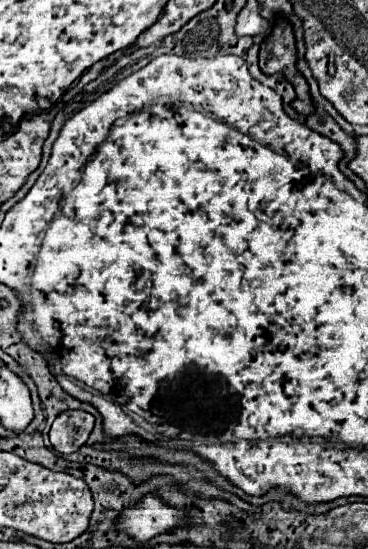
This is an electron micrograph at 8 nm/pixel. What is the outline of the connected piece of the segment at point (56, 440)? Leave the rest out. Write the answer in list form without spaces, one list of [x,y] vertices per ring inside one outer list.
[[[73,410],[73,412],[63,412],[57,416],[49,430],[49,440],[51,446],[61,452],[61,454],[71,454],[77,452],[89,438],[93,430],[95,418],[87,412]]]

